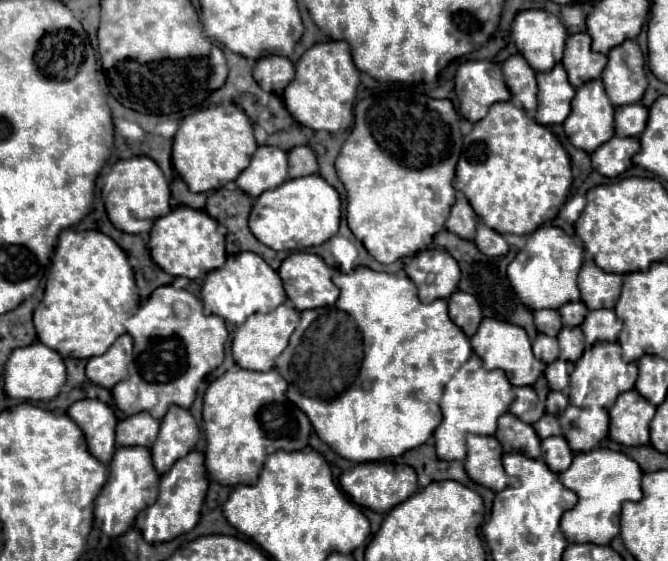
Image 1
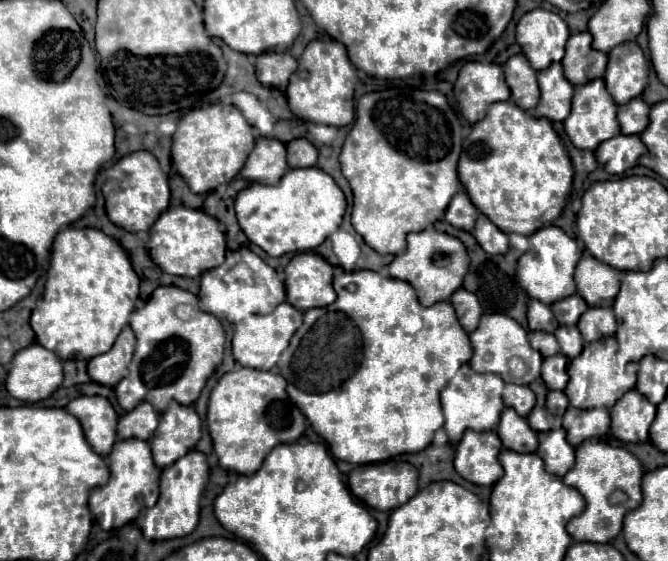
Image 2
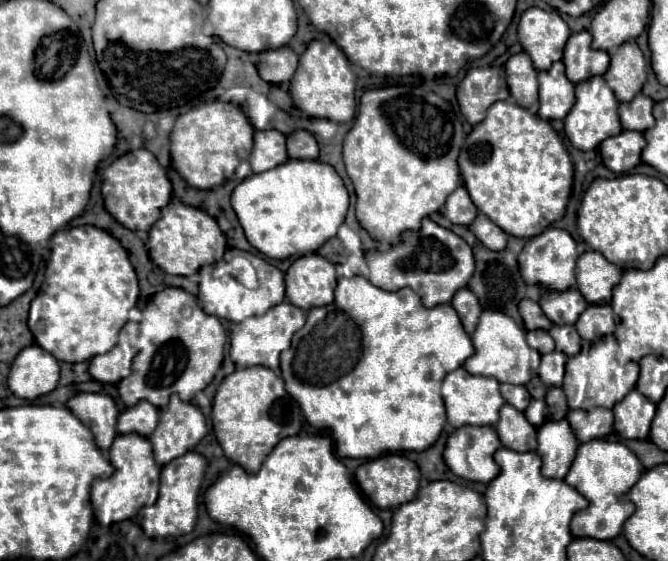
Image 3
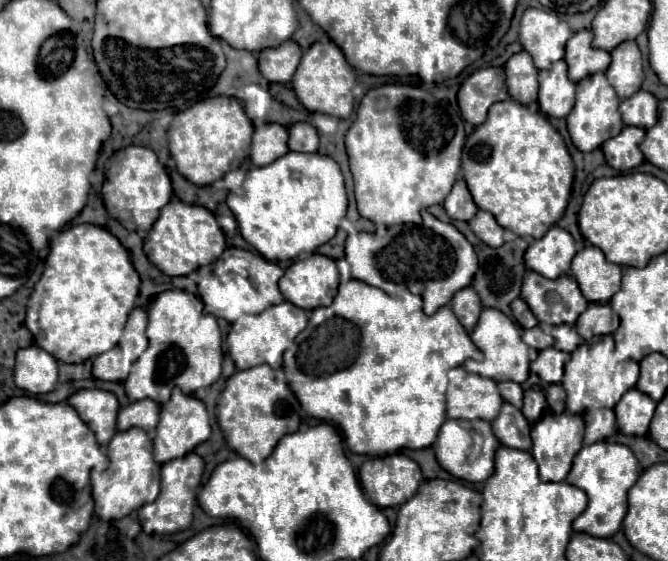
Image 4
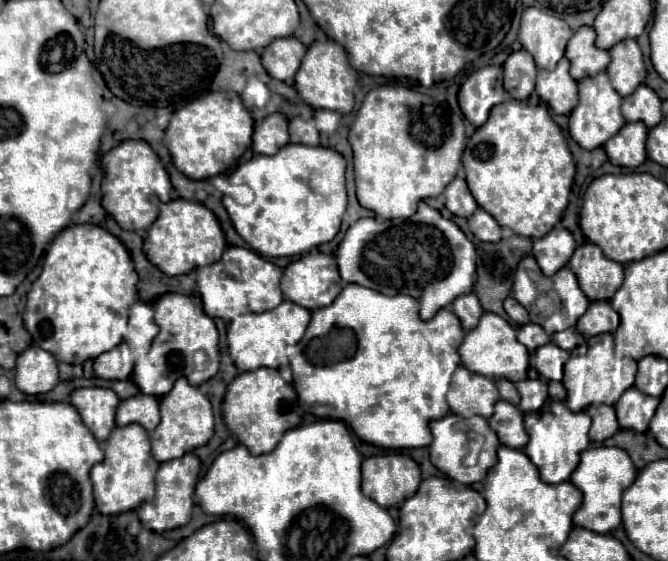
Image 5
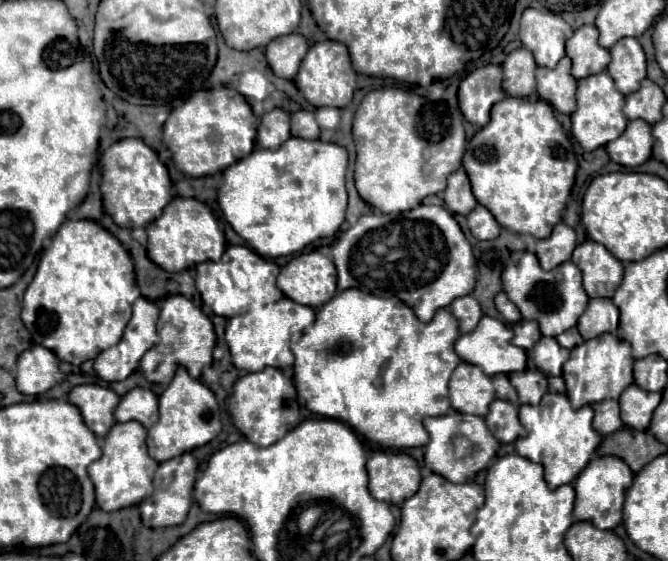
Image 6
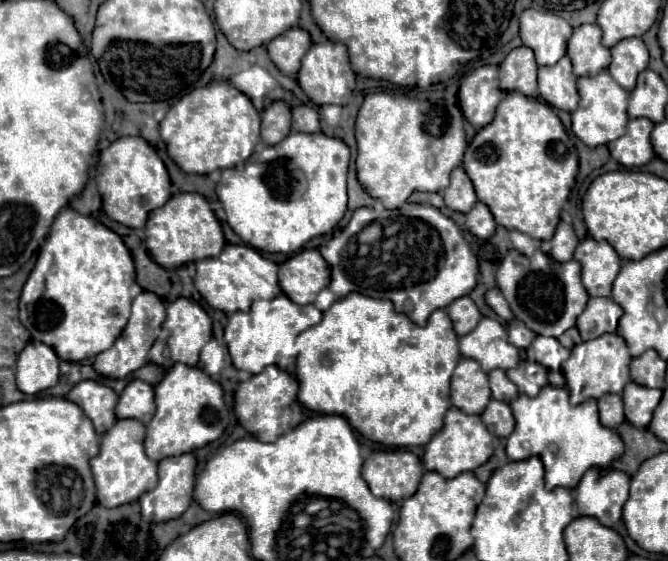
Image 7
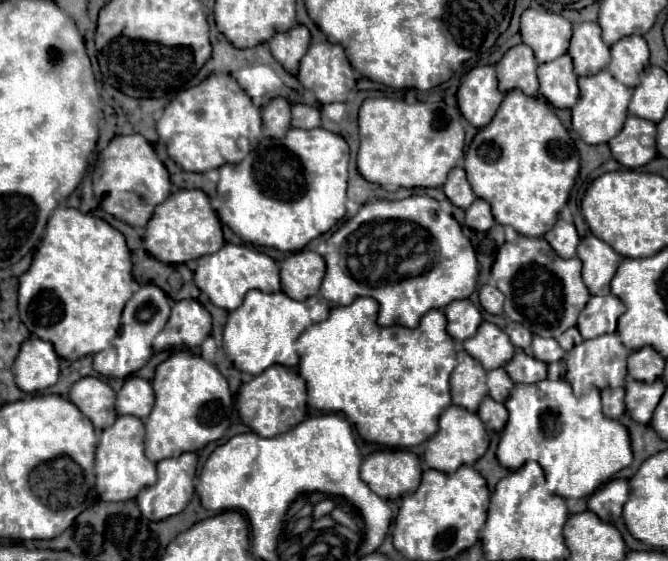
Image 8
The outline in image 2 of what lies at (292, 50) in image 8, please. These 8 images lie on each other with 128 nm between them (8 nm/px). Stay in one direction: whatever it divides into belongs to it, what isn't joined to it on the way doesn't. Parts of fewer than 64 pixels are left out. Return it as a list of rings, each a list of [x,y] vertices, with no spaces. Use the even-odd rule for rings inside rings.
[[[264,52],[256,56],[256,76],[264,86],[284,90],[294,70],[296,70],[296,60],[286,52],[282,54]]]

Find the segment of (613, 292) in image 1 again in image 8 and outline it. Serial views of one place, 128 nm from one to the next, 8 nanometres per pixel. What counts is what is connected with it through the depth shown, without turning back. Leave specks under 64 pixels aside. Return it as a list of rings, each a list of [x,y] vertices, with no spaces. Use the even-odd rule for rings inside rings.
[[[588,234],[578,244],[578,258],[582,260],[582,278],[590,294],[610,294],[610,282],[622,256],[594,234]]]

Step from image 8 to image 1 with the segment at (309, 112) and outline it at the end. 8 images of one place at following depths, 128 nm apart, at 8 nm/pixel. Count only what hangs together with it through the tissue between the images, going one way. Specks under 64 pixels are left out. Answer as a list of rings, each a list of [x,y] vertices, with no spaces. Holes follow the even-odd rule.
[[[296,146],[288,152],[288,174],[290,178],[308,176],[318,172],[316,154],[308,146]]]

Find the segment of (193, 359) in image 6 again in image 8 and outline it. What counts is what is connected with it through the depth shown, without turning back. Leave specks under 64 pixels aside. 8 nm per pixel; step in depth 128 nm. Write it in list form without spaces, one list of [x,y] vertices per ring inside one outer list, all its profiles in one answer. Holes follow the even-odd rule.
[[[180,300],[172,306],[168,324],[154,340],[154,350],[160,352],[168,346],[200,346],[212,330],[208,310],[196,300]]]

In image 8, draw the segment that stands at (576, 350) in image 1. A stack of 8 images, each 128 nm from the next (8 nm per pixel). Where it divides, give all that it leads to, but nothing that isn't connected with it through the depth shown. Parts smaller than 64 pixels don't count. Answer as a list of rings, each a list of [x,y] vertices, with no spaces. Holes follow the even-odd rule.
[[[570,328],[570,330],[566,330],[566,332],[558,338],[558,342],[560,342],[560,346],[568,352],[572,346],[576,346],[576,344],[582,342],[582,336],[580,336],[578,328]]]

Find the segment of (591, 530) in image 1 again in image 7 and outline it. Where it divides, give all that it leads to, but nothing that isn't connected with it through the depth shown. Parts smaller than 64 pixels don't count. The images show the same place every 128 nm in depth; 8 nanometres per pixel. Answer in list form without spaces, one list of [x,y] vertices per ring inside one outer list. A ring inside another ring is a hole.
[[[588,470],[576,486],[576,504],[580,514],[592,516],[604,526],[614,526],[622,518],[628,488],[630,476],[624,472],[610,470],[606,476],[600,476],[598,470]]]

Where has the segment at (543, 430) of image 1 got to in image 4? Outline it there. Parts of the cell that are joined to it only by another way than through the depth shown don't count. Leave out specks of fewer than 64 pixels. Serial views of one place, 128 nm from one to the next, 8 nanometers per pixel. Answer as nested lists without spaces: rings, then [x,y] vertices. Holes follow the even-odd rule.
[[[526,390],[524,392],[524,406],[522,414],[528,420],[538,420],[546,408],[546,396],[542,390]]]

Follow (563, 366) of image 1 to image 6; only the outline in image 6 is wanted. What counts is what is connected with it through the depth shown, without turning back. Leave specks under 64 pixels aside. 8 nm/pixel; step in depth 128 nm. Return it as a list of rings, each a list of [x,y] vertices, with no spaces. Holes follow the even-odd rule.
[[[540,338],[534,346],[534,364],[546,376],[560,376],[562,364],[568,360],[568,350],[562,348],[554,338]]]

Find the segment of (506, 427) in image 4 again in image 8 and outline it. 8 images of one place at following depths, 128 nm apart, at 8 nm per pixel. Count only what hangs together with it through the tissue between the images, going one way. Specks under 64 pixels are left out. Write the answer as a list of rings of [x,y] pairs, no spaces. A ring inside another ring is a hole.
[[[486,396],[484,402],[480,402],[478,416],[480,416],[480,420],[482,420],[488,428],[500,432],[500,430],[504,428],[506,420],[508,420],[508,410],[506,410],[504,404],[500,404],[500,402],[492,400],[490,396]]]

